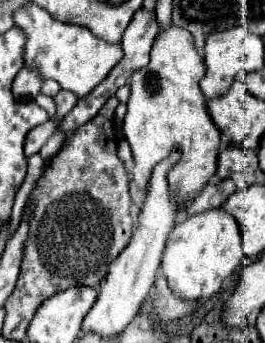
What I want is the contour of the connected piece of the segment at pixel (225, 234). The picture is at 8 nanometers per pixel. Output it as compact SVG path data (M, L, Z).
M208 209L198 215L180 221L166 243L162 257L162 271L170 289L182 299L206 301L222 289L222 283L230 279L244 259L242 235L238 221L226 209Z

